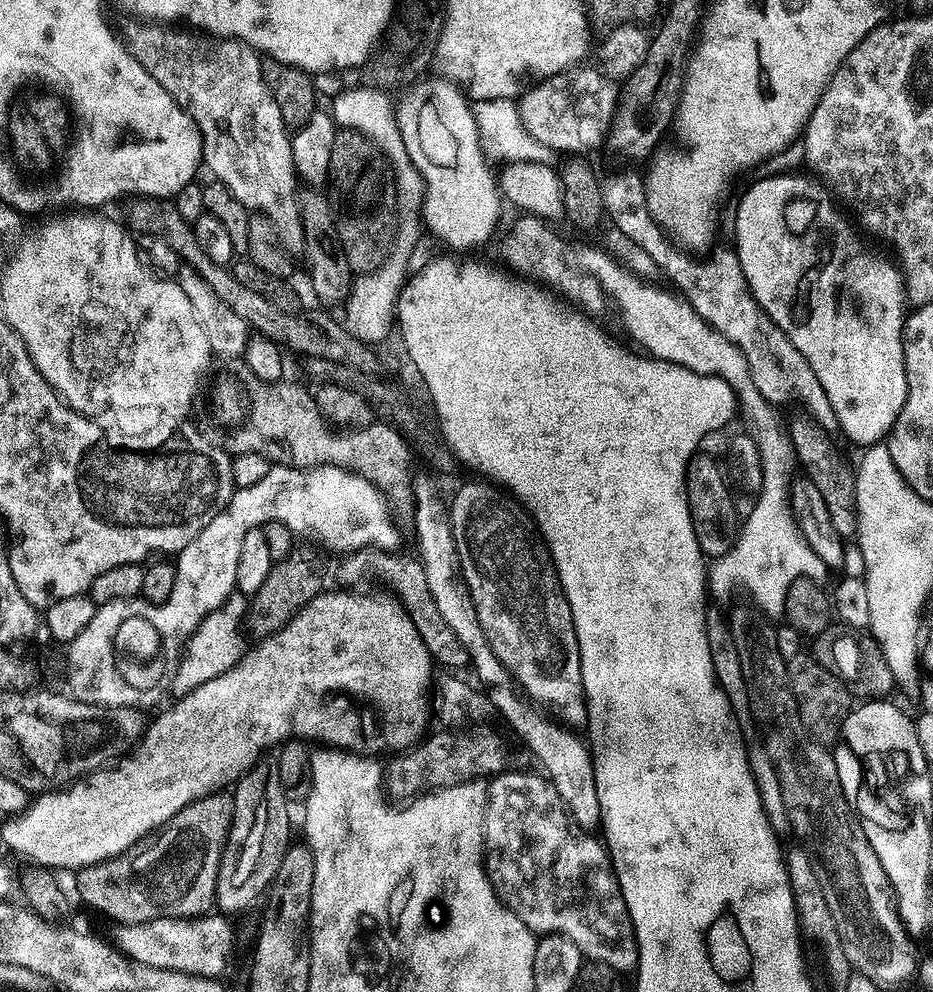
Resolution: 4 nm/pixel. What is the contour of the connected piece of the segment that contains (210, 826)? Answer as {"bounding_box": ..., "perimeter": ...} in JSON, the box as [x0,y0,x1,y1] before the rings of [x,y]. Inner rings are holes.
{"bounding_box":[75,791,231,925],"perimeter":[[[218,791],[203,796],[122,854],[79,869],[75,873],[76,892],[94,911],[116,920],[117,925],[211,913],[216,902],[220,855],[231,825],[231,795]]]}

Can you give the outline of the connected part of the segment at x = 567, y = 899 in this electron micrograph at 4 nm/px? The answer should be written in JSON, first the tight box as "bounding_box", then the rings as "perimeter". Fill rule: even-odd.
{"bounding_box":[484,770,636,972],"perimeter":[[[505,770],[489,779],[486,784],[488,801],[484,804],[484,867],[488,869],[488,880],[492,888],[499,894],[500,900],[526,926],[531,932],[537,934],[555,934],[570,938],[574,946],[578,946],[581,957],[597,960],[600,964],[605,964],[608,968],[617,968],[624,972],[635,969],[636,966],[636,936],[632,932],[632,923],[628,917],[628,911],[624,905],[624,899],[620,893],[620,887],[616,881],[616,876],[612,873],[612,861],[608,858],[608,849],[604,847],[599,839],[592,837],[593,833],[589,829],[578,826],[574,818],[568,812],[568,807],[562,802],[558,790],[554,787],[551,780],[543,774],[535,776],[532,772],[520,772],[524,770]]]}

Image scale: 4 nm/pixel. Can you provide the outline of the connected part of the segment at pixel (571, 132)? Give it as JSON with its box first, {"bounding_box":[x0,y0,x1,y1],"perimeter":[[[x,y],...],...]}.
{"bounding_box":[519,66,618,154],"perimeter":[[[577,66],[567,72],[560,72],[558,75],[550,77],[549,80],[542,81],[541,84],[532,85],[519,97],[520,117],[526,130],[530,130],[530,134],[534,134],[534,138],[538,138],[538,142],[542,142],[547,148],[552,149],[553,153],[584,154],[580,152],[594,151],[599,144],[603,145],[607,141],[612,120],[616,117],[618,88],[612,85],[615,83],[605,76],[603,71],[596,69],[595,72],[592,68],[584,67]]]}

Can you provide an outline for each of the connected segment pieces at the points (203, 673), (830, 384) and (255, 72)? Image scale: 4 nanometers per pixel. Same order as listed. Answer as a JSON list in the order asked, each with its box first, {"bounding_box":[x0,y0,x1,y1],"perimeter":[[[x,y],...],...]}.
[{"bounding_box":[170,592,250,698],"perimeter":[[[232,592],[228,595],[228,600],[218,610],[210,613],[204,621],[194,630],[194,634],[184,645],[184,650],[180,658],[180,665],[172,679],[170,689],[173,697],[179,698],[190,694],[203,683],[217,679],[224,672],[230,670],[244,657],[246,643],[244,644],[244,632],[240,627],[245,627],[246,617],[250,612],[249,597],[241,592]]]},{"bounding_box":[734,176,908,446],"perimeter":[[[768,176],[757,184],[752,184],[744,192],[740,205],[736,208],[736,244],[734,251],[742,266],[742,274],[748,283],[748,289],[758,302],[758,306],[776,323],[778,330],[786,334],[786,338],[810,362],[810,370],[814,370],[818,382],[822,382],[822,390],[826,390],[826,398],[836,417],[839,431],[844,431],[850,439],[861,446],[879,445],[892,431],[894,422],[906,402],[908,387],[906,386],[906,366],[904,365],[904,321],[906,319],[906,276],[896,269],[896,264],[888,256],[868,248],[868,244],[856,233],[857,225],[847,220],[840,213],[841,205],[834,199],[833,193],[819,179],[808,176]]]},{"bounding_box":[122,18,300,230],"perimeter":[[[132,18],[132,21],[125,26],[122,31],[122,39],[124,45],[130,50],[132,57],[139,62],[146,70],[146,74],[150,74],[150,78],[154,78],[154,82],[158,82],[158,86],[162,86],[162,90],[166,90],[166,94],[170,94],[170,98],[174,98],[185,109],[189,116],[192,117],[193,123],[200,132],[200,150],[202,153],[202,164],[206,169],[209,168],[215,179],[220,180],[230,190],[230,194],[234,194],[234,198],[238,198],[238,202],[242,202],[253,213],[268,216],[270,222],[274,222],[274,226],[281,230],[287,228],[300,228],[300,215],[298,205],[298,177],[295,169],[292,167],[292,142],[290,139],[289,129],[284,123],[284,115],[282,110],[278,110],[278,102],[274,102],[272,92],[268,88],[268,83],[262,78],[262,70],[260,69],[261,53],[255,48],[244,44],[241,40],[234,40],[231,36],[210,36],[206,32],[199,30],[184,30],[188,32],[179,32],[179,27],[169,26],[164,22],[145,22],[140,18]]]}]

